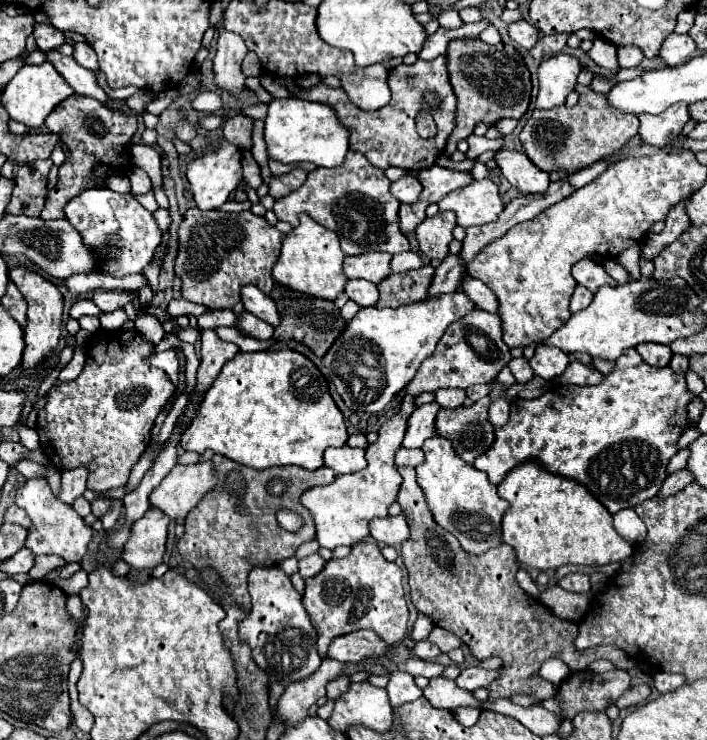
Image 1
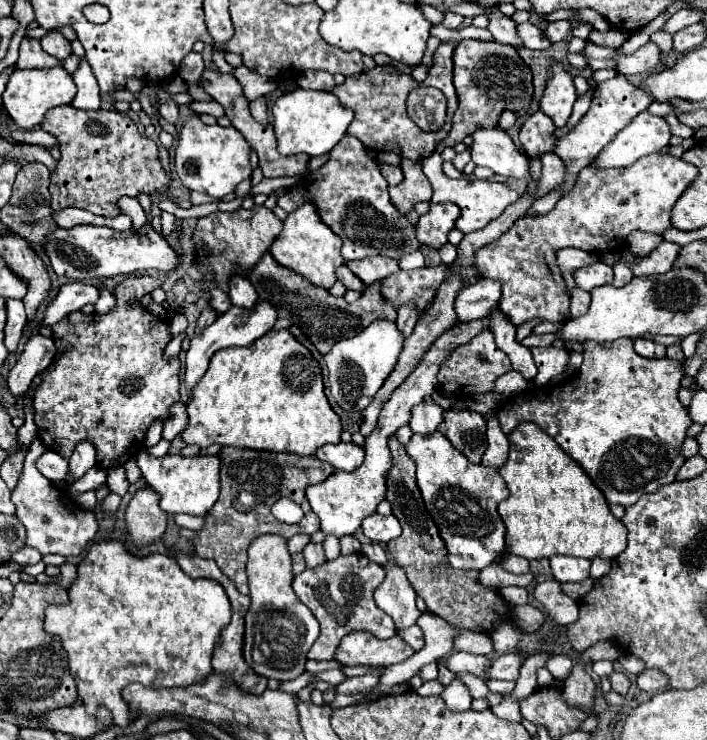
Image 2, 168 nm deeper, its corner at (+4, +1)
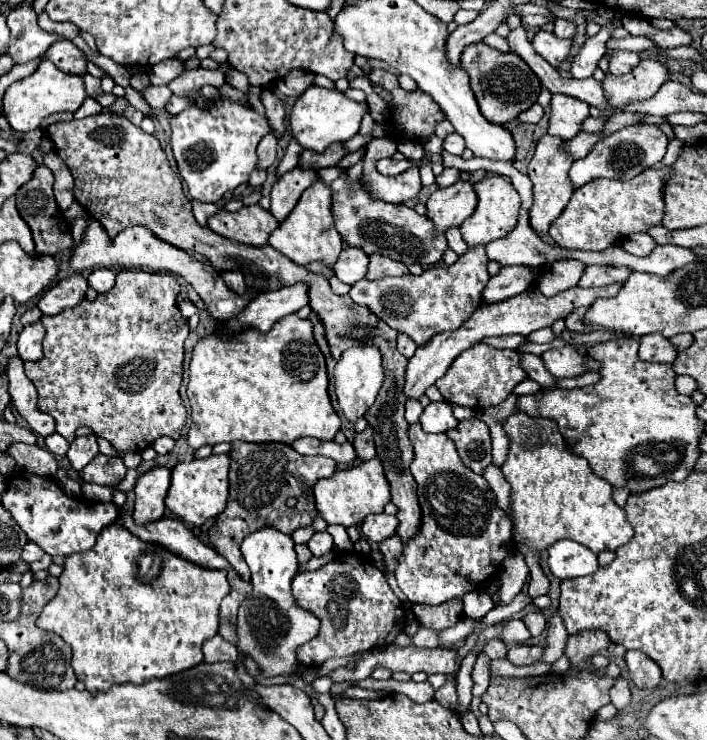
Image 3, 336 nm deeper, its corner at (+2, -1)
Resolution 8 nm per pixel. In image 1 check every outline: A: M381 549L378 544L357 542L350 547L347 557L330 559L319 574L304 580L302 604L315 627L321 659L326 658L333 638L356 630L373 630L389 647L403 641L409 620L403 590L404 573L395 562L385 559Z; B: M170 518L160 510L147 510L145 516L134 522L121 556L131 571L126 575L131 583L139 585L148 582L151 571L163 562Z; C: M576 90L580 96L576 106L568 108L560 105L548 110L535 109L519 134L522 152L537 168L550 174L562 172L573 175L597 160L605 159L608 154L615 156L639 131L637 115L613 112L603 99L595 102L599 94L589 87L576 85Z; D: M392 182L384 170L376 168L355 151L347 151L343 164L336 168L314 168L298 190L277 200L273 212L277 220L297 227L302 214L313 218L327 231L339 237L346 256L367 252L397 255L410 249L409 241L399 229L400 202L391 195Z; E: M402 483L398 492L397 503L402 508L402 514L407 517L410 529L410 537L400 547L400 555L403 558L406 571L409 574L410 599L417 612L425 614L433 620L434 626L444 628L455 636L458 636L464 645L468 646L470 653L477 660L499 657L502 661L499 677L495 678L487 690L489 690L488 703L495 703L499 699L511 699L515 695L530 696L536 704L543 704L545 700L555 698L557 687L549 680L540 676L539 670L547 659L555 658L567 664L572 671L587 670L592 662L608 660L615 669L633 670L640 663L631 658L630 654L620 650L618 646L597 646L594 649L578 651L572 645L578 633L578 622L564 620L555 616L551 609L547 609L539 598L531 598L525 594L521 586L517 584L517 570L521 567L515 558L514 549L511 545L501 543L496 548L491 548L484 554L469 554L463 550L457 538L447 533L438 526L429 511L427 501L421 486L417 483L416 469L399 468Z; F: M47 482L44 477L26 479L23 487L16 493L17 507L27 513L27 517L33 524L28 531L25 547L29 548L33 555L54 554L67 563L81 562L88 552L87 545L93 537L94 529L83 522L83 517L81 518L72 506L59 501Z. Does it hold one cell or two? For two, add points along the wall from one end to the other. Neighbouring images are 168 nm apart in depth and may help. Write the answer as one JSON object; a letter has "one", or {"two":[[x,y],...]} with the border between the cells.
{"A":"one","B":"one","C":"one","D":"one","E":"one","F":"one"}

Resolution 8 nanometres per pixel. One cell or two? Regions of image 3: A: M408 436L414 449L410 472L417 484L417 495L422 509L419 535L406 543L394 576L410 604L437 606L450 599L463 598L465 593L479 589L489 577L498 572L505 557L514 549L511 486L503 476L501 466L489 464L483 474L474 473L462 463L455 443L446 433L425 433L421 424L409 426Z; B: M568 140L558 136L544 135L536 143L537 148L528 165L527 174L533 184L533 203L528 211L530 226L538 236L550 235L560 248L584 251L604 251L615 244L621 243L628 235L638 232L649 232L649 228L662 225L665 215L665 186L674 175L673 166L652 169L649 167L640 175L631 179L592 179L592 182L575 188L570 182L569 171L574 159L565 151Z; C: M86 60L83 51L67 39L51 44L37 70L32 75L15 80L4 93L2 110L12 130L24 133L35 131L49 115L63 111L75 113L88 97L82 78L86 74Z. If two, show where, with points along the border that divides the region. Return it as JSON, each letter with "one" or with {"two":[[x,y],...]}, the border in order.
{"A":{"two":[[483,474],[482,476],[492,491],[496,503],[510,517]]},"B":{"two":[[575,188],[562,211],[548,226],[548,234]]},"C":{"two":[[43,58],[46,58],[65,72],[81,76]]}}

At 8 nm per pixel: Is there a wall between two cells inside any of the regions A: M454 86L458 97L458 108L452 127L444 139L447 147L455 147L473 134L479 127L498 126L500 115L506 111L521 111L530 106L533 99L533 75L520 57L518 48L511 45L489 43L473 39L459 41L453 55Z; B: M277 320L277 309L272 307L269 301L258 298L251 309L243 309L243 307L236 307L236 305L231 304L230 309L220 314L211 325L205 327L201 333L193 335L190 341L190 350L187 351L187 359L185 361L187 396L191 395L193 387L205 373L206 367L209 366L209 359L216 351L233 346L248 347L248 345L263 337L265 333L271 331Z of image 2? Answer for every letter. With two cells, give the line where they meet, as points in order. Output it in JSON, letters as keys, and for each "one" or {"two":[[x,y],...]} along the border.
{"A":"one","B":"one"}

